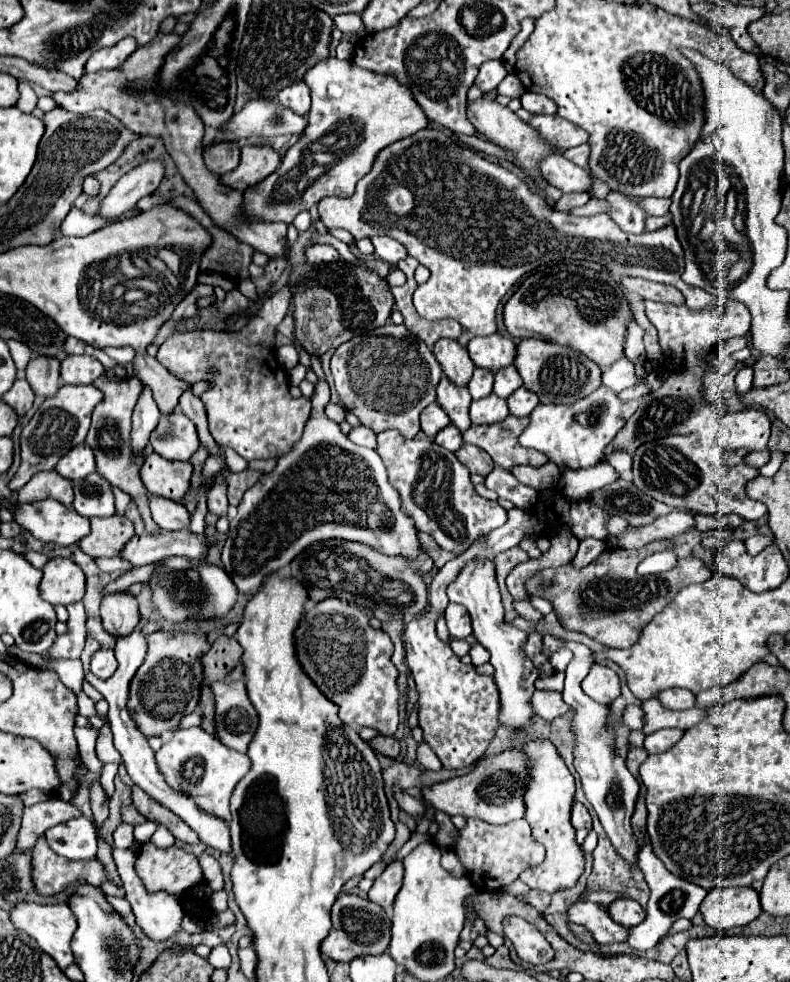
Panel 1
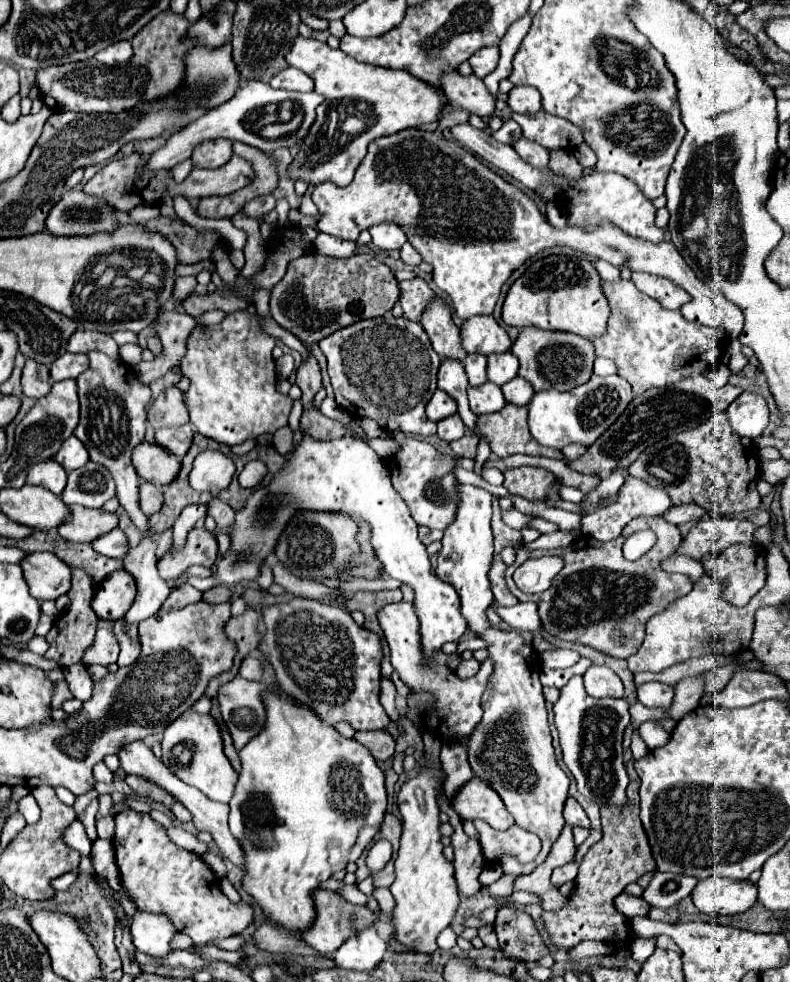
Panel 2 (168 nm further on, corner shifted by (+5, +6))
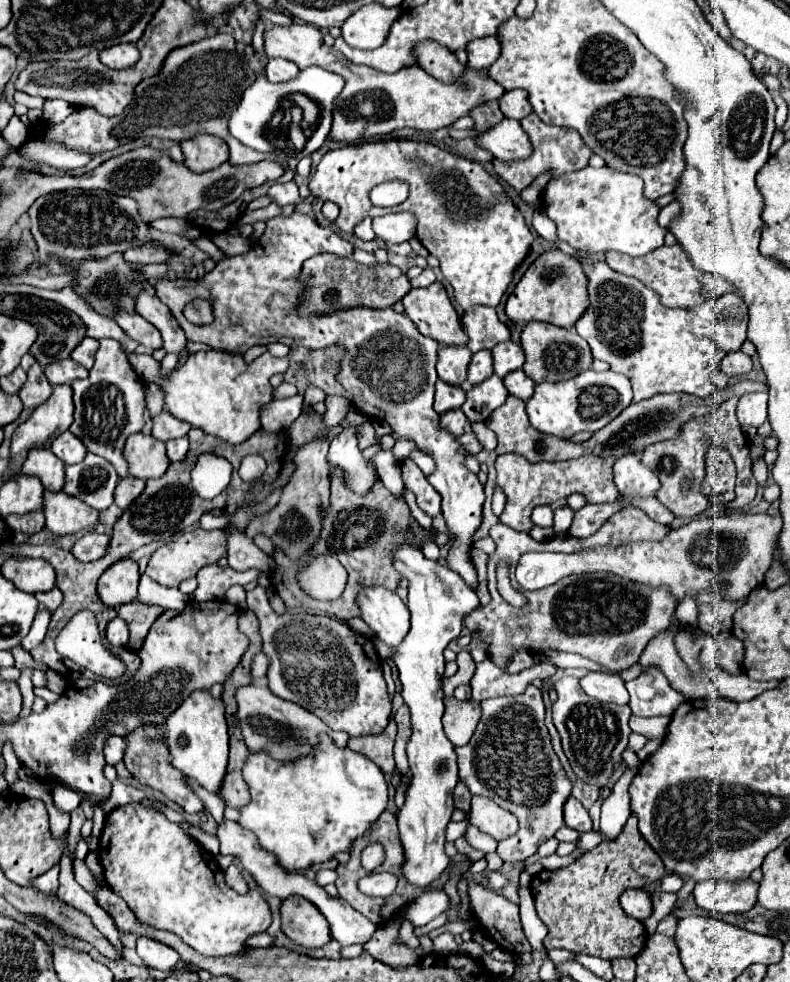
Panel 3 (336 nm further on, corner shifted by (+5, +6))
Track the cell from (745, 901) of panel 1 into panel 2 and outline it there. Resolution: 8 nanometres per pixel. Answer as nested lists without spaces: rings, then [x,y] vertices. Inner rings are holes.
[[[734,878],[700,880],[692,892],[694,906],[706,914],[740,914],[756,904],[756,884]]]

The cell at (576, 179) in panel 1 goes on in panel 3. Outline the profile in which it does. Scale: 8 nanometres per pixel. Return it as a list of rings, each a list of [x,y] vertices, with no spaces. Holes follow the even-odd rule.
[[[504,118],[484,134],[476,136],[476,144],[498,160],[524,160],[532,154],[532,144],[518,120]]]

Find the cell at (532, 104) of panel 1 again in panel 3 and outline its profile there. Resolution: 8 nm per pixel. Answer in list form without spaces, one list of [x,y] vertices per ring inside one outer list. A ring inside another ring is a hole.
[[[510,90],[510,92],[504,92],[502,98],[498,100],[500,104],[500,110],[506,118],[512,118],[512,116],[520,116],[526,118],[530,112],[532,112],[532,106],[528,102],[528,94],[524,90]]]

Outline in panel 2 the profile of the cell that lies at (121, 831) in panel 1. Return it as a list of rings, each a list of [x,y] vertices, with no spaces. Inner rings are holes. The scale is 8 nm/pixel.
[[[106,816],[106,818],[96,820],[96,828],[98,828],[98,836],[100,836],[100,838],[112,840],[112,832],[114,832],[114,818],[112,818],[112,816]]]

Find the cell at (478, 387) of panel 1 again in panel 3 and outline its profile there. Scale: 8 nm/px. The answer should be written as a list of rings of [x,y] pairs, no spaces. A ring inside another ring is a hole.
[[[480,350],[476,354],[472,354],[472,362],[468,366],[468,384],[480,384],[484,382],[486,378],[490,378],[494,374],[494,368],[492,368],[492,356],[490,356],[490,350]]]

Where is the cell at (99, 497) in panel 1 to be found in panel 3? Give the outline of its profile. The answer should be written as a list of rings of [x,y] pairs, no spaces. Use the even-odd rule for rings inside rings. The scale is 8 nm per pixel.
[[[88,452],[82,462],[66,466],[64,492],[80,498],[96,510],[104,510],[114,502],[112,492],[116,488],[116,482],[118,474],[112,464],[102,456]]]

